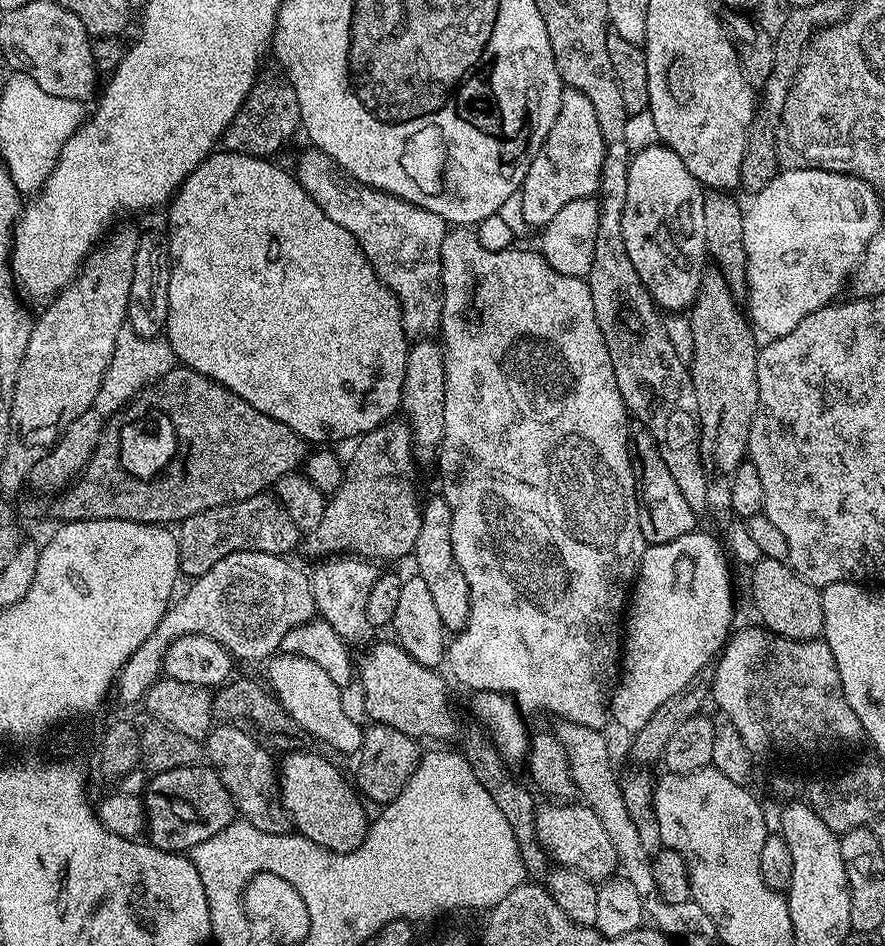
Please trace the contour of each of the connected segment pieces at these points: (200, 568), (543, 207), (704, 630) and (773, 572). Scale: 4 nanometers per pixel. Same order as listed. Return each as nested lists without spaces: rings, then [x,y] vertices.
[[[272,494],[251,496],[234,504],[223,504],[210,510],[188,516],[179,521],[176,541],[180,555],[181,573],[195,578],[206,574],[214,562],[235,552],[275,552],[288,554],[292,547],[302,540],[301,529],[286,514],[279,500]]]
[[[565,87],[560,93],[558,118],[554,118],[550,134],[546,134],[538,154],[534,154],[534,162],[530,162],[530,170],[526,170],[526,178],[520,185],[518,195],[527,227],[543,229],[550,218],[566,206],[566,202],[597,195],[604,146],[602,130],[598,126],[594,106],[590,106],[590,98],[574,88]]]
[[[703,530],[682,534],[682,538],[674,538],[674,542],[649,544],[645,547],[640,571],[634,581],[634,591],[626,604],[626,623],[622,628],[622,667],[619,669],[618,679],[610,697],[610,720],[613,725],[616,723],[622,731],[628,732],[627,734],[634,734],[638,730],[642,730],[642,726],[646,726],[646,722],[650,722],[650,714],[654,714],[654,710],[658,710],[658,706],[662,706],[662,702],[666,702],[666,698],[670,698],[681,686],[686,686],[686,682],[690,682],[690,678],[694,678],[694,674],[698,674],[698,670],[709,667],[717,659],[718,653],[723,649],[730,635],[730,629],[733,627],[733,625],[731,626],[732,576],[728,573],[728,564],[730,565],[730,560],[721,541],[719,544],[710,533],[703,532]]]
[[[761,558],[751,569],[752,604],[760,615],[759,623],[768,631],[788,640],[815,640],[823,633],[824,615],[820,592],[807,584],[783,560]]]

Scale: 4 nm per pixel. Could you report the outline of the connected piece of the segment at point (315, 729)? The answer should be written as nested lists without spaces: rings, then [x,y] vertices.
[[[280,652],[267,661],[268,680],[266,684],[274,693],[280,705],[287,710],[290,718],[306,730],[313,741],[321,740],[328,748],[336,752],[359,753],[364,741],[364,728],[356,725],[344,713],[344,700],[342,690],[330,677],[326,670],[319,668],[310,658],[292,656],[289,652]]]

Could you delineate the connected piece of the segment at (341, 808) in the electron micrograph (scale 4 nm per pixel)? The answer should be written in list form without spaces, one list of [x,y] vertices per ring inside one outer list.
[[[313,750],[289,752],[278,764],[278,791],[280,802],[288,814],[291,827],[310,842],[322,846],[331,852],[349,852],[357,848],[366,838],[370,816],[364,813],[365,801],[358,795],[351,783],[344,781],[344,776],[324,756]]]

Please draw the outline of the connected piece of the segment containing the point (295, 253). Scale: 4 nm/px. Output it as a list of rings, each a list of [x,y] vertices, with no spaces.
[[[216,150],[180,183],[179,190],[166,208],[169,224],[166,239],[172,273],[164,332],[173,354],[183,367],[193,368],[198,374],[209,376],[217,384],[226,386],[238,394],[238,398],[250,402],[254,410],[262,410],[262,414],[270,414],[270,418],[290,426],[290,430],[297,432],[303,440],[316,446],[327,445],[324,444],[327,440],[351,441],[397,415],[402,398],[402,382],[406,378],[410,338],[402,326],[398,298],[380,281],[350,230],[342,230],[338,222],[326,218],[318,202],[306,194],[295,175],[289,169],[287,172],[272,163],[276,162],[263,156]]]

